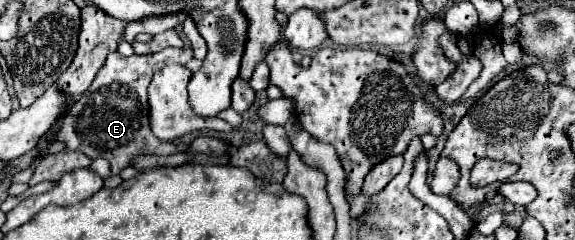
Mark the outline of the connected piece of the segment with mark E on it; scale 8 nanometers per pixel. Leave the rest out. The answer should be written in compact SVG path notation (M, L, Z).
M173 47L153 55L123 57L121 53L109 53L105 65L97 73L91 87L81 95L81 99L73 105L73 109L65 117L61 131L57 133L57 139L63 141L67 149L79 149L91 159L97 157L107 159L111 163L113 175L119 175L123 169L127 169L139 155L183 153L187 149L185 145L161 141L151 133L147 87L155 71L173 63L185 65L187 61L191 61L191 57L193 57L191 49L173 49Z

